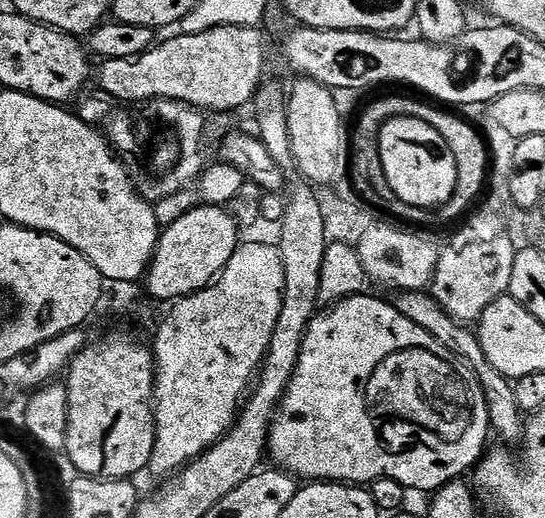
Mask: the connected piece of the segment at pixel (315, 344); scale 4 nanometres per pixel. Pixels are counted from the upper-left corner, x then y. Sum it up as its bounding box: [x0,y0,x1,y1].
[267,297,492,494]

